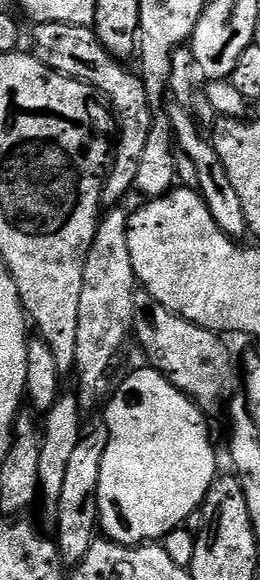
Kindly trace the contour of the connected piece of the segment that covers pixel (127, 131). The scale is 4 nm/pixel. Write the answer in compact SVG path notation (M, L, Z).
M36 23L32 31L32 47L35 57L50 69L71 79L88 83L95 89L97 96L106 100L114 116L114 127L120 131L120 140L114 143L114 154L104 180L102 203L111 209L135 188L138 165L146 148L151 129L151 109L148 107L146 89L141 76L135 70L127 71L125 64L115 59L102 45L92 27L70 25L69 23Z

